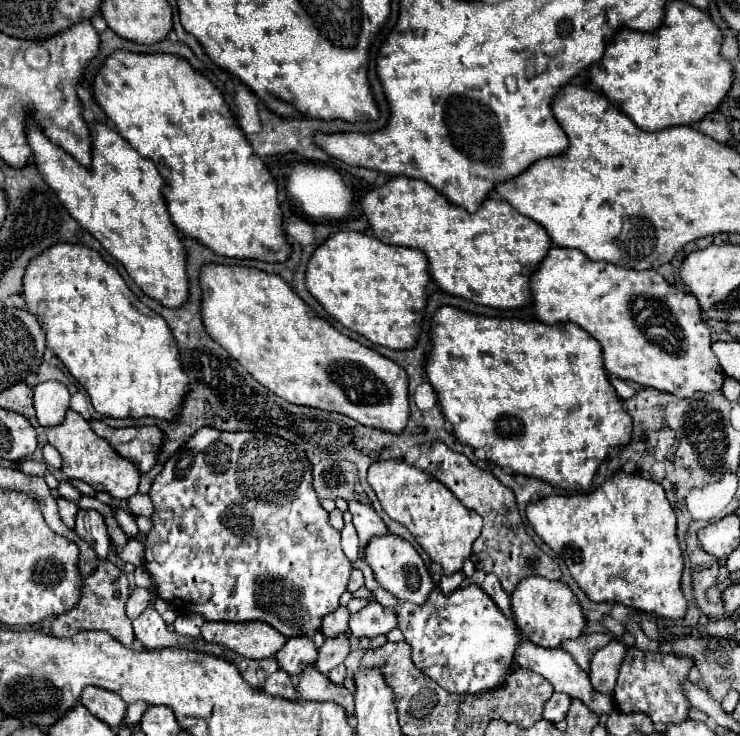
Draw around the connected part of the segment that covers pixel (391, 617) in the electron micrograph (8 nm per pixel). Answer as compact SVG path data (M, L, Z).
M376 601L368 603L364 609L358 613L350 615L350 633L354 637L376 637L376 635L386 635L398 625L396 613L382 609Z

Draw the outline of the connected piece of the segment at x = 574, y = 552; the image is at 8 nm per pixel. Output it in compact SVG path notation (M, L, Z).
M618 469L592 495L550 495L530 503L526 517L536 535L566 563L570 575L590 601L622 603L674 621L686 615L688 603L680 591L684 559L676 541L676 515L660 483Z

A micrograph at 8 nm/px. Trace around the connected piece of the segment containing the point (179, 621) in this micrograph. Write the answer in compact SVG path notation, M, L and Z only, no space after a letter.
M190 613L190 615L180 615L176 617L174 621L174 631L180 633L180 635L192 635L192 637L200 637L200 627L202 627L204 619L202 615L196 615L196 613Z

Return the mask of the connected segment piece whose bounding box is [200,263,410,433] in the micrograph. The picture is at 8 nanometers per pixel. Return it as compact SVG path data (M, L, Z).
M208 263L200 269L200 289L206 333L272 393L288 403L348 415L366 427L392 433L406 427L410 415L406 371L336 331L282 277L246 265Z

